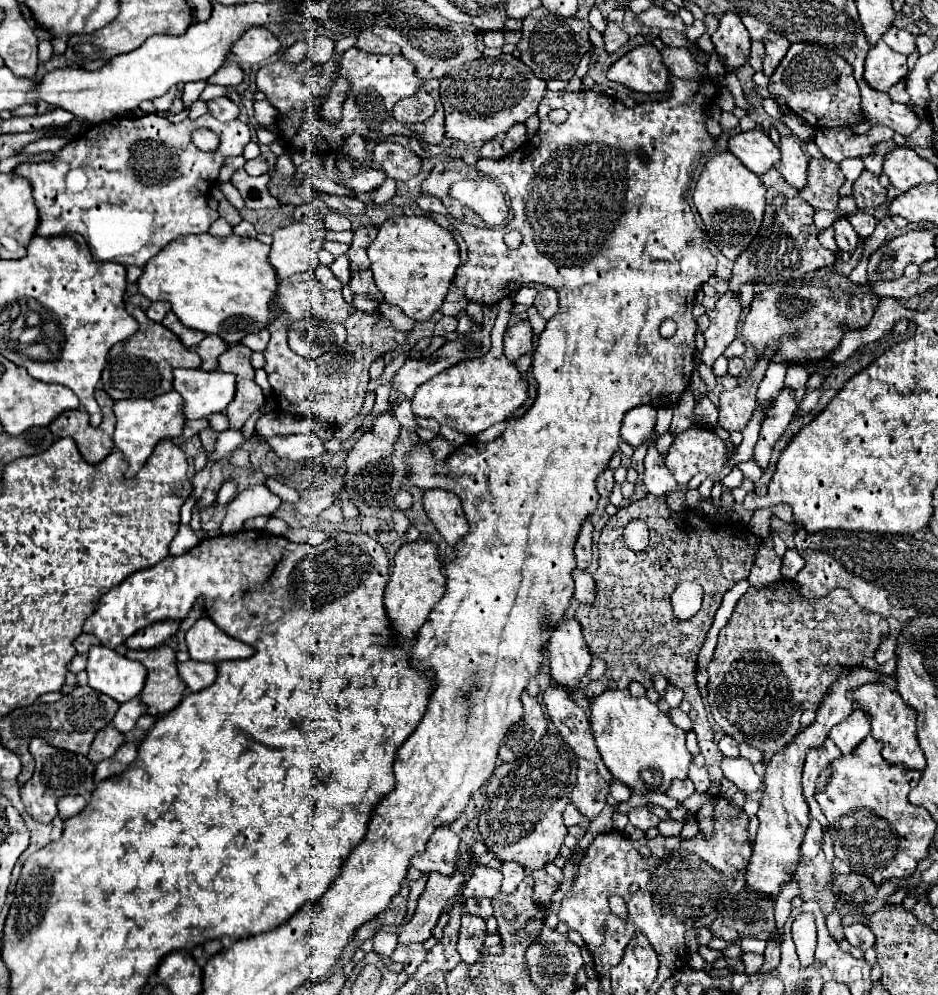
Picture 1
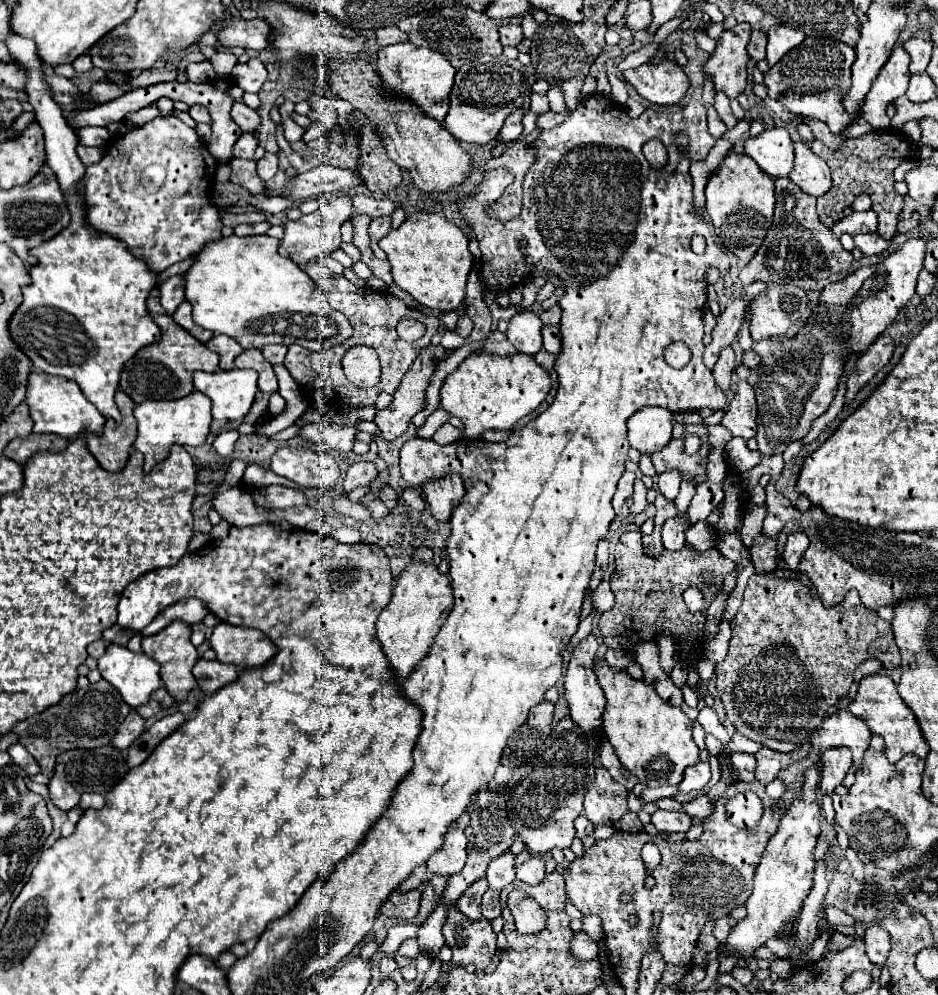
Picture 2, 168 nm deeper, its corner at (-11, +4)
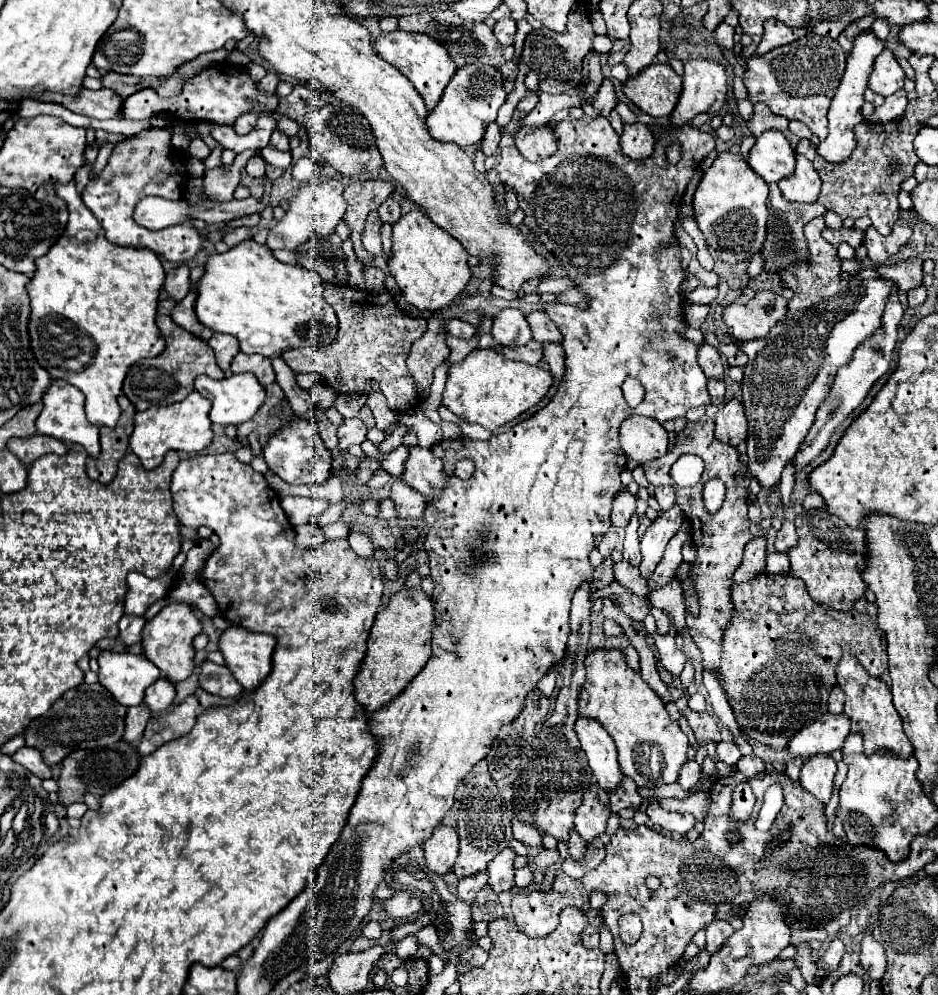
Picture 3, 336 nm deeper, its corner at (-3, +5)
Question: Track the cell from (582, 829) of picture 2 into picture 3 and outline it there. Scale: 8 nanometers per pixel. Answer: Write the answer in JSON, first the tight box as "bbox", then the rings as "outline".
{"bbox":[568,829,586,859],"outline":[[[576,829],[570,831],[568,851],[570,851],[570,857],[574,857],[574,859],[582,859],[584,853],[586,853],[586,841],[582,841],[582,837],[580,837],[580,833]]]}

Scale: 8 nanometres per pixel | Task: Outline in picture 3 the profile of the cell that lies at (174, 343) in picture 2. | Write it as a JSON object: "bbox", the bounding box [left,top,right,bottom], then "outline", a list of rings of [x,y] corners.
{"bbox":[122,315,224,411],"outline":[[[158,315],[156,323],[160,333],[166,337],[166,349],[158,357],[136,361],[130,367],[122,385],[122,393],[132,401],[136,411],[146,411],[148,407],[154,407],[154,405],[170,405],[170,403],[182,401],[186,395],[194,391],[194,379],[202,373],[212,379],[224,377],[222,369],[216,365],[214,351],[208,347],[206,341],[178,327],[168,315]]]}

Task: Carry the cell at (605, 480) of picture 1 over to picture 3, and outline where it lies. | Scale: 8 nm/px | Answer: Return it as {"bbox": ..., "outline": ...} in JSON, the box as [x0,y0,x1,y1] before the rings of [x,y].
{"bbox":[612,487,636,527],"outline":[[[628,487],[618,489],[618,493],[614,495],[614,503],[612,503],[612,525],[614,527],[626,527],[630,523],[630,517],[636,511],[636,495],[632,495],[628,491]]]}

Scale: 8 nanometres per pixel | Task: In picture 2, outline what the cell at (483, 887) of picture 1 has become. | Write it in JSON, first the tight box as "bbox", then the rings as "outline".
{"bbox":[486,852,516,890],"outline":[[[506,852],[500,858],[496,858],[494,862],[490,862],[488,872],[486,872],[486,880],[488,880],[490,888],[494,888],[494,890],[502,890],[504,886],[512,884],[516,880],[514,854]]]}

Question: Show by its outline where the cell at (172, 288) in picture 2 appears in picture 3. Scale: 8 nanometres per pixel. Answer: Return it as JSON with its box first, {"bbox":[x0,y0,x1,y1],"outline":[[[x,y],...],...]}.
{"bbox":[164,265,190,303],"outline":[[[180,265],[180,267],[172,269],[166,275],[164,289],[166,289],[166,293],[172,301],[176,301],[176,303],[182,301],[186,297],[186,293],[190,291],[190,271],[188,271],[188,267]]]}

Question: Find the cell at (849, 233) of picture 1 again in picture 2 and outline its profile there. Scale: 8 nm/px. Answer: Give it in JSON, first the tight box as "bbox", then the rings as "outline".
{"bbox":[854,234,890,256],"outline":[[[878,234],[854,236],[854,244],[864,252],[864,256],[880,256],[886,248],[890,248],[890,240],[884,240]]]}

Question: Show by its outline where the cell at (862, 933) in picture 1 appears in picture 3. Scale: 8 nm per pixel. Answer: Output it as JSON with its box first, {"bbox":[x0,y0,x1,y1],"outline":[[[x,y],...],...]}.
{"bbox":[860,933,886,979],"outline":[[[870,933],[862,937],[860,963],[872,979],[882,979],[886,971],[886,953],[884,953],[884,947]]]}

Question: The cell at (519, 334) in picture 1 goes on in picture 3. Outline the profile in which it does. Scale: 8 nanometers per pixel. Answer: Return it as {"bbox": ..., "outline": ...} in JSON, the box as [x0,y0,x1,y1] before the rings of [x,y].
{"bbox":[492,307,532,347],"outline":[[[514,307],[502,309],[498,315],[494,315],[492,335],[496,343],[506,347],[526,345],[528,341],[532,341],[532,333],[526,317]]]}

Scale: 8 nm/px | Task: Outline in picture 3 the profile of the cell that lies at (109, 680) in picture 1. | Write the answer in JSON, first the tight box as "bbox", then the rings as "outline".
{"bbox":[98,651,160,707],"outline":[[[100,651],[98,679],[126,707],[140,705],[144,689],[160,679],[160,669],[144,655]]]}

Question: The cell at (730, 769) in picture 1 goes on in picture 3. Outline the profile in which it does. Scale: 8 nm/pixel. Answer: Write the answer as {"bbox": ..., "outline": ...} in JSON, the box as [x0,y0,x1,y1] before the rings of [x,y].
{"bbox":[718,741,742,765],"outline":[[[720,741],[718,743],[718,755],[726,765],[736,765],[742,757],[742,753],[738,751],[738,747],[732,741]]]}

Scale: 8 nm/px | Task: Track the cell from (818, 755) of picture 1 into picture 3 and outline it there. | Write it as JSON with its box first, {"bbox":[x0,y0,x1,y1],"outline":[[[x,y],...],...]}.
{"bbox":[800,755,836,805],"outline":[[[814,755],[800,771],[800,785],[824,805],[830,801],[834,789],[836,761],[832,755]]]}

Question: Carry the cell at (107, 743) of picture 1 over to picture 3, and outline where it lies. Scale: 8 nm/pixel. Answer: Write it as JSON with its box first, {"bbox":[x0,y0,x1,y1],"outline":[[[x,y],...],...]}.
{"bbox":[122,705,150,745],"outline":[[[146,705],[128,707],[128,713],[126,713],[126,729],[124,729],[124,737],[122,739],[124,741],[130,741],[130,745],[134,745],[136,741],[140,741],[148,717],[150,717],[150,709]]]}

